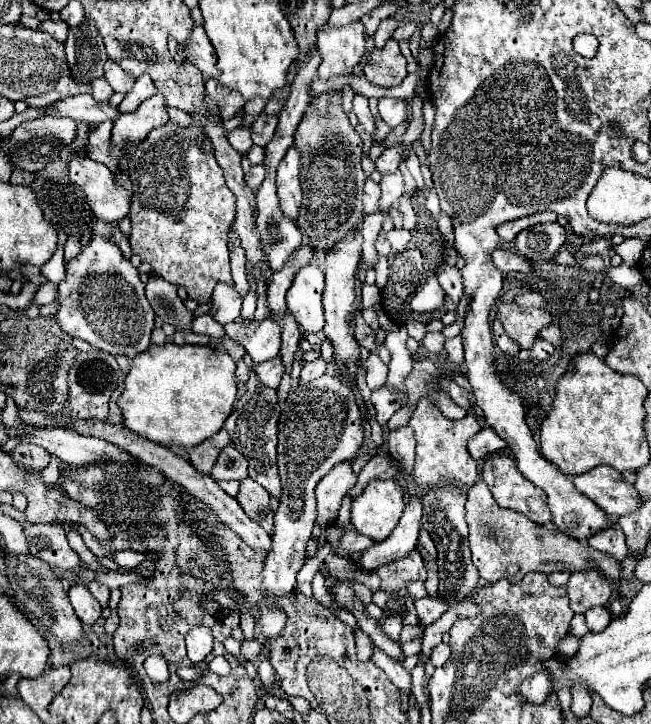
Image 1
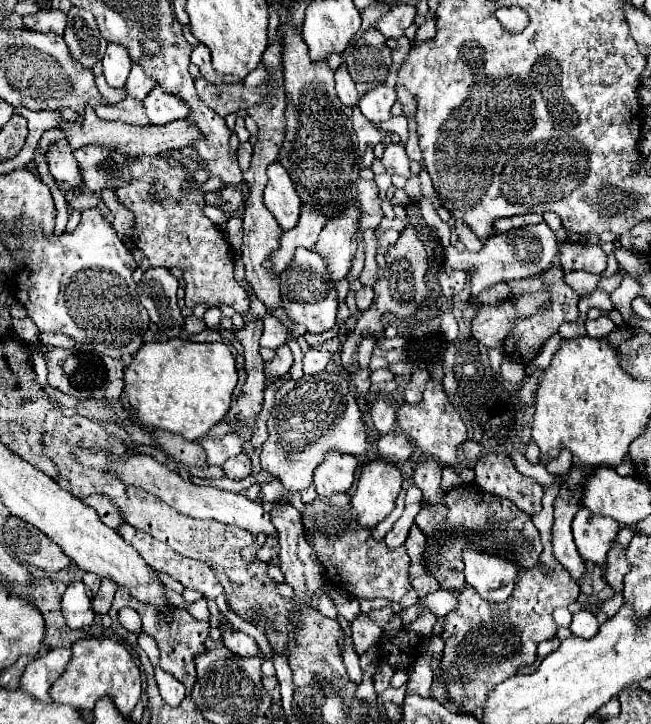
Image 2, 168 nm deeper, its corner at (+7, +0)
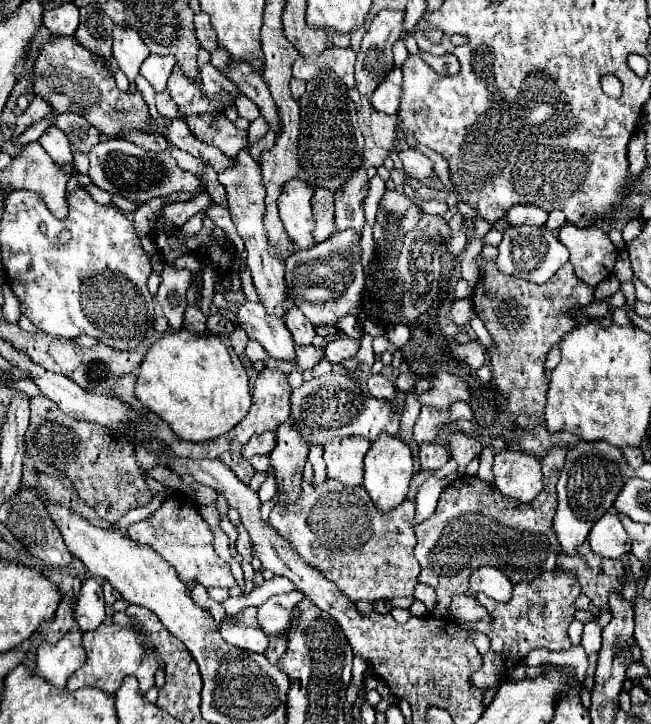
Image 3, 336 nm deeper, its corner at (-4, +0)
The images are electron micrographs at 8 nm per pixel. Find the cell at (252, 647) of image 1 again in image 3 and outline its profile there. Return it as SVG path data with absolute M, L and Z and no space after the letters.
M227 622L219 628L221 636L225 642L249 650L249 652L259 652L265 654L269 648L269 638L265 636L265 632L261 628L253 628L253 626L245 626L241 622Z

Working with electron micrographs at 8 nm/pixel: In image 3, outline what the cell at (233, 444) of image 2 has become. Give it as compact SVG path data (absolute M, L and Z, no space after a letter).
M263 432L259 436L253 436L241 450L243 458L251 458L255 454L269 454L275 448L275 434L273 432Z

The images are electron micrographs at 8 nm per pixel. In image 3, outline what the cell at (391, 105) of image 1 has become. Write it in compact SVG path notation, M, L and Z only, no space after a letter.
M393 68L391 74L387 74L387 78L371 94L371 104L379 112L395 116L399 112L401 92L403 92L403 74L401 68Z

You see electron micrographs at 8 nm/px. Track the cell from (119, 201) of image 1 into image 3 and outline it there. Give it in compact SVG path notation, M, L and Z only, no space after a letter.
M49 126L43 136L39 138L39 144L47 150L47 154L53 158L55 164L71 164L73 162L73 152L71 152L71 144L65 136L63 130Z

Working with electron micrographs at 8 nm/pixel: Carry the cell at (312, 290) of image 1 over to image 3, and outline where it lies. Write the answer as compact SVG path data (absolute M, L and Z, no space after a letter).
M337 232L331 238L327 238L323 244L315 244L313 248L299 250L287 258L285 266L285 282L287 282L287 296L295 302L295 306L311 320L313 326L335 326L339 318L351 314L357 314L359 300L365 288L365 270L359 262L359 236L355 232Z

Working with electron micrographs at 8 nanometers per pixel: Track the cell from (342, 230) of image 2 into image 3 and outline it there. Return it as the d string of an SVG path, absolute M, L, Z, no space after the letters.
M359 168L351 180L335 194L335 232L343 232L347 228L357 234L363 232L365 216L363 216L363 200L369 190L369 178L365 168Z

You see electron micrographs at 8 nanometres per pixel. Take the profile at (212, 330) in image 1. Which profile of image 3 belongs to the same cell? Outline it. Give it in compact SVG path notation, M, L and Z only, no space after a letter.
M189 306L187 310L185 310L185 328L187 330L191 330L191 332L195 332L195 334L205 334L207 330L205 330L205 316L203 316L203 312L197 308L197 306Z

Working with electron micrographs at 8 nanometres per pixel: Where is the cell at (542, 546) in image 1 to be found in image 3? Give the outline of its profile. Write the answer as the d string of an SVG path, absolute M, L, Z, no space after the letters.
M481 566L471 574L471 592L483 592L497 602L507 602L513 594L513 582L499 568Z

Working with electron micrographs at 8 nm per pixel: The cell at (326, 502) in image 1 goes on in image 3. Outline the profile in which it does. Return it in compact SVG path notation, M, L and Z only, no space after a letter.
M355 436L343 440L331 440L323 452L327 464L327 476L347 486L359 486L363 482L363 458L369 452L369 442Z

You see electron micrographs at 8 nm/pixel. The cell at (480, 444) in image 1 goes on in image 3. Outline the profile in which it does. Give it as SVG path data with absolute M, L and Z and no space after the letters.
M457 432L457 434L451 434L451 436L449 436L449 448L451 448L451 456L459 462L459 474L463 474L463 468L465 468L471 460L479 458L483 446L481 446L475 438Z

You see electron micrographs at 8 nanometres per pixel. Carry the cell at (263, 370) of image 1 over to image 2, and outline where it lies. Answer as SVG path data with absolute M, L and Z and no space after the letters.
M284 344L284 346L280 346L280 348L276 350L274 360L268 362L268 364L264 364L264 372L266 372L268 378L280 378L280 376L288 374L290 366L292 366L292 352L290 352L290 348Z

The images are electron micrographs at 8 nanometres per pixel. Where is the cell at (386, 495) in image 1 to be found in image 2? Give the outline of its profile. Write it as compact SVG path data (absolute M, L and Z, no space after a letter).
M380 458L362 464L356 492L352 496L352 506L358 510L358 524L364 528L372 528L378 522L382 522L394 510L394 502L400 488L402 488L402 474L396 464L388 464L388 460Z

